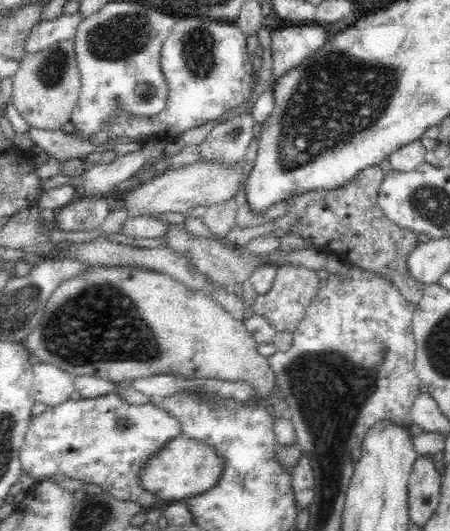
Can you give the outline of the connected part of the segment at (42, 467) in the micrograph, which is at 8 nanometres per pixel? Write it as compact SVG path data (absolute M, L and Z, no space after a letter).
M110 392L100 397L64 400L59 404L48 406L45 411L33 416L25 433L25 442L20 448L19 458L22 471L34 477L35 481L50 480L53 475L66 474L82 483L100 485L103 492L115 499L138 503L145 509L153 509L159 496L152 493L140 482L140 471L150 461L150 457L158 455L158 451L180 436L180 422L164 409L154 406L152 402L130 404L117 392Z

